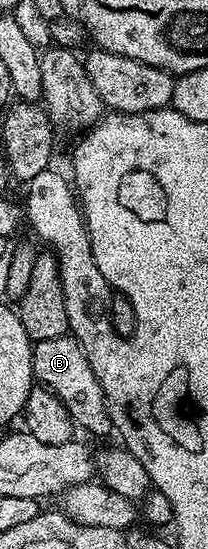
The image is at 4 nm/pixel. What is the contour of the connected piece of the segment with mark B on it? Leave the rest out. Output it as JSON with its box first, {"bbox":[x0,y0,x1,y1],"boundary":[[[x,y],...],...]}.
{"bbox":[32,336,113,434],"boundary":[[[71,336],[42,340],[32,348],[32,377],[39,385],[44,386],[62,404],[66,404],[66,412],[70,412],[73,423],[80,426],[88,434],[113,433],[112,417],[108,411],[108,401],[100,383],[100,374],[95,370],[93,359],[82,352],[76,339]]]}

